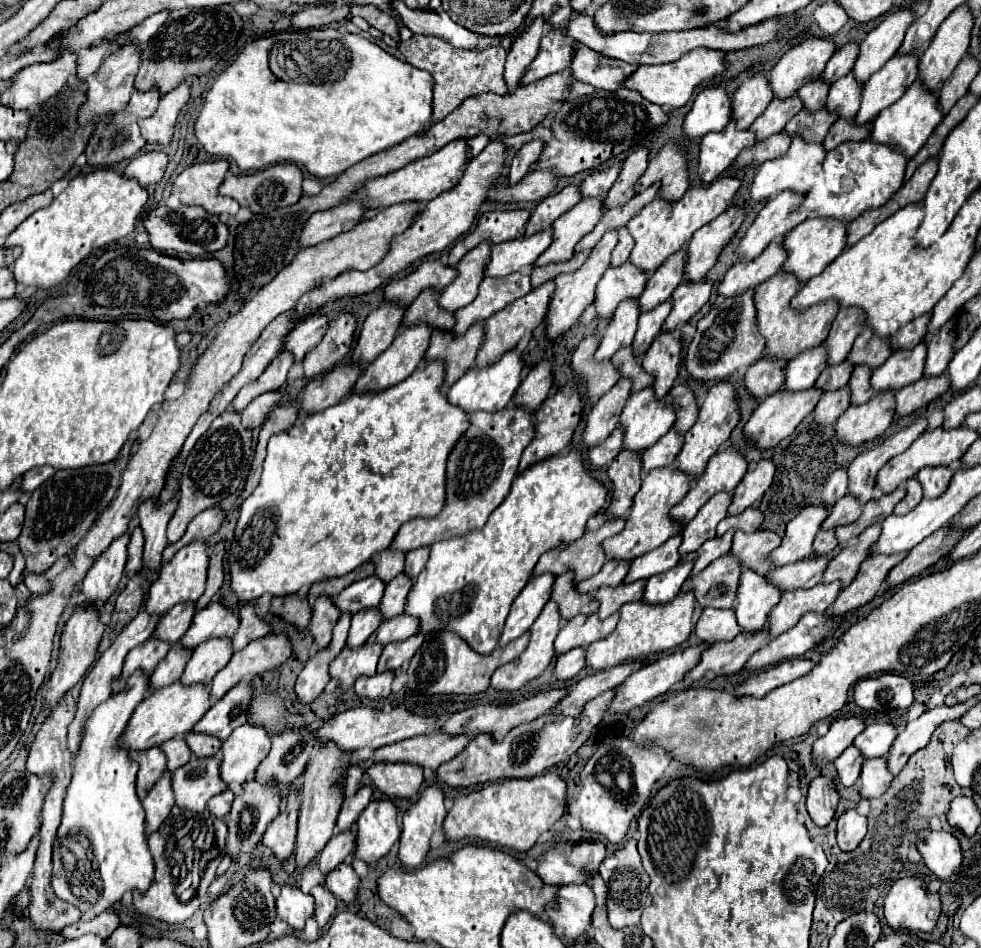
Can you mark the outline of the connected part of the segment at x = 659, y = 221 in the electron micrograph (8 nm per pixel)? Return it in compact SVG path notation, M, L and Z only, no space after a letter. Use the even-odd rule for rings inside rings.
M724 176L724 178L714 180L712 184L704 184L702 188L698 186L698 188L686 190L686 194L674 204L660 202L658 198L656 198L656 202L646 204L642 208L642 212L634 218L634 222L630 222L630 226L626 226L636 242L634 250L630 254L630 262L638 270L644 270L646 274L652 274L654 270L658 270L672 254L676 254L690 242L692 234L698 228L712 222L716 216L720 216L732 204L732 198L738 188L740 188L738 178Z

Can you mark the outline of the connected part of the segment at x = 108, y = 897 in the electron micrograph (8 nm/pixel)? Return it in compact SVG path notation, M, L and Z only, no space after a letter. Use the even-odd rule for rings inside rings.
M138 672L130 676L124 692L110 696L102 706L98 706L98 710L94 710L94 714L86 722L80 752L74 760L74 776L66 794L62 824L54 840L52 890L60 900L74 904L84 914L102 914L104 910L110 910L126 892L146 892L154 878L154 862L144 836L144 810L134 788L138 764L130 760L124 750L116 748L120 734L124 732L134 708L142 702L146 692L148 678Z

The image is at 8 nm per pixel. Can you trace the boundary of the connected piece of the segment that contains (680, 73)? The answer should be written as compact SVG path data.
M692 50L690 54L682 56L678 62L670 64L658 64L658 66L640 66L630 80L624 82L626 88L640 92L646 100L658 104L658 106L668 106L668 108L680 108L684 106L692 92L704 82L714 76L720 76L726 70L726 52L722 50Z

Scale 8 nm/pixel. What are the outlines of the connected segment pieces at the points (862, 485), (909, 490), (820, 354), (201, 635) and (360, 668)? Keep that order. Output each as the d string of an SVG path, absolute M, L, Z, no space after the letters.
M918 418L912 426L896 432L886 442L858 454L854 462L848 466L848 494L852 494L860 504L866 504L872 498L878 470L890 458L904 452L922 434L926 424L928 424L926 418Z
M912 478L906 482L906 496L894 508L894 514L908 514L912 508L920 504L920 500L922 500L922 488L918 486L918 480Z
M824 344L816 350L806 350L798 358L790 360L786 366L786 380L782 390L802 392L814 386L822 370L826 368L826 348Z
M212 602L204 610L198 610L192 626L182 636L180 646L194 650L206 640L212 638L232 638L238 630L238 612L232 612L222 602Z
M360 646L358 650L344 648L330 664L330 676L338 680L342 692L350 690L360 676L374 676L382 646Z

